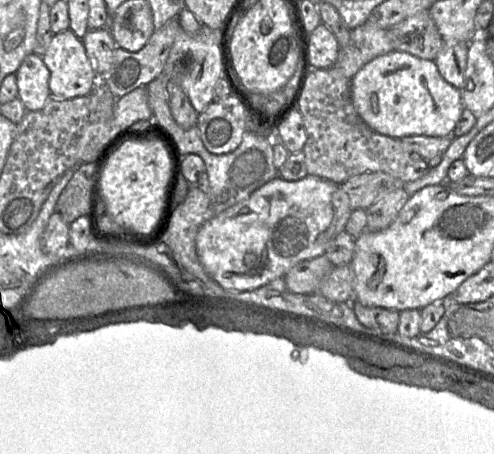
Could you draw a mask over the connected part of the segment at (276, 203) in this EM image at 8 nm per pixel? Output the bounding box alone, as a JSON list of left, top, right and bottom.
[196,175,352,289]

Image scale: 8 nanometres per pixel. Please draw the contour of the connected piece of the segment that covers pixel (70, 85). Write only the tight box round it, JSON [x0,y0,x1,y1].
[43,29,98,100]

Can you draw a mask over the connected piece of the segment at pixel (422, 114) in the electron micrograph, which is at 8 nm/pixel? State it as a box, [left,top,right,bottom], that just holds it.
[351,50,464,138]

